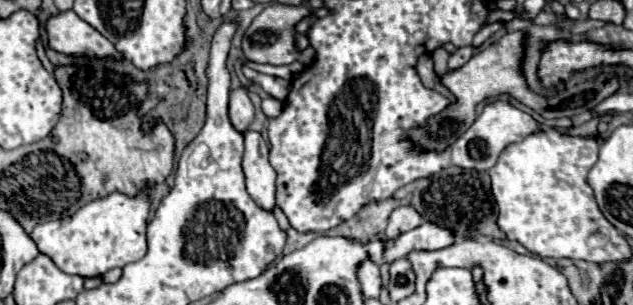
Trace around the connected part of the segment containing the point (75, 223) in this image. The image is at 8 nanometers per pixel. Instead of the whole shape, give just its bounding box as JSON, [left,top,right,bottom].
[31,186,151,278]

